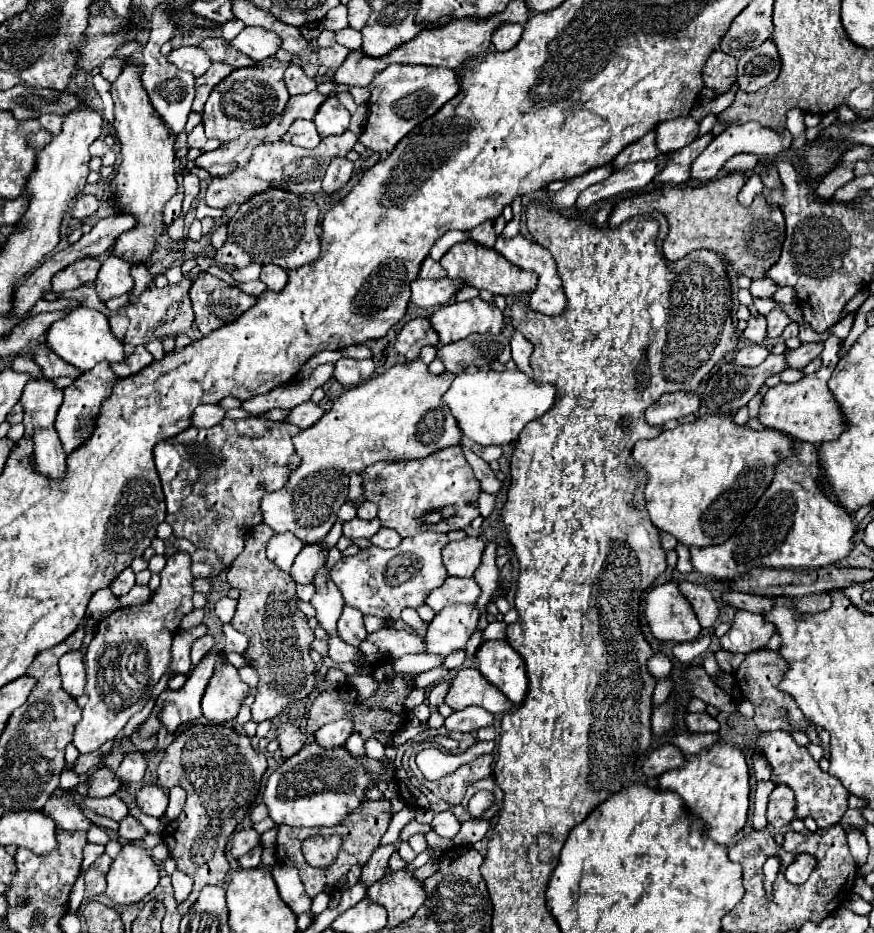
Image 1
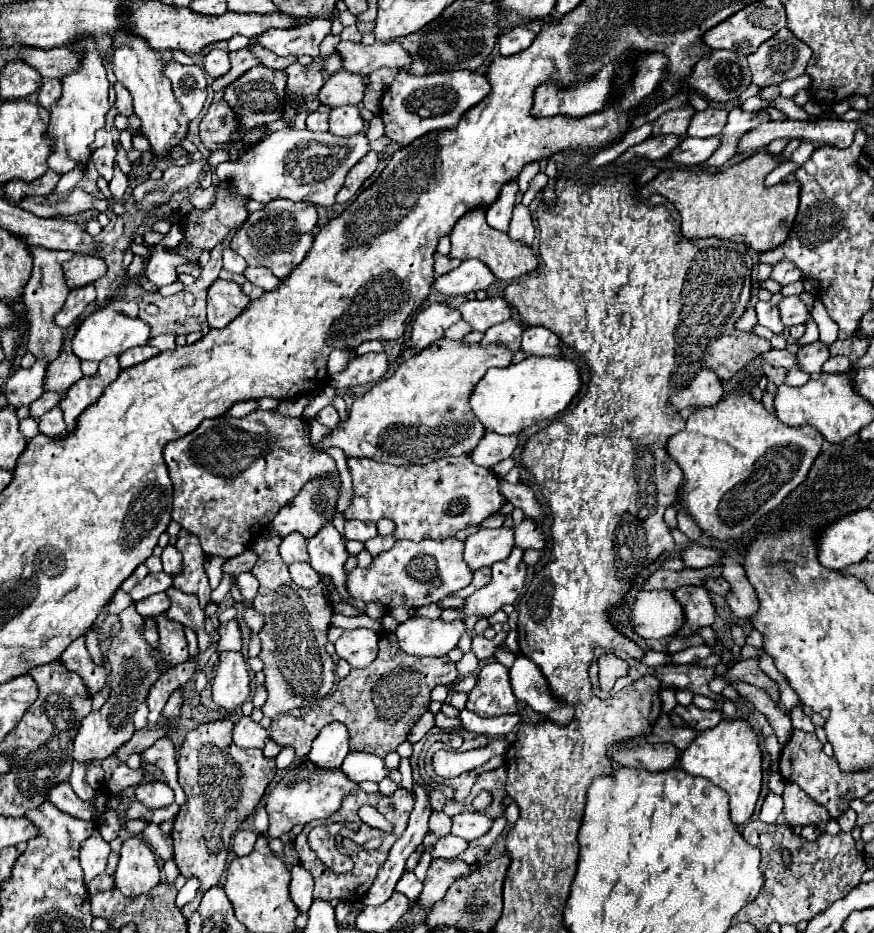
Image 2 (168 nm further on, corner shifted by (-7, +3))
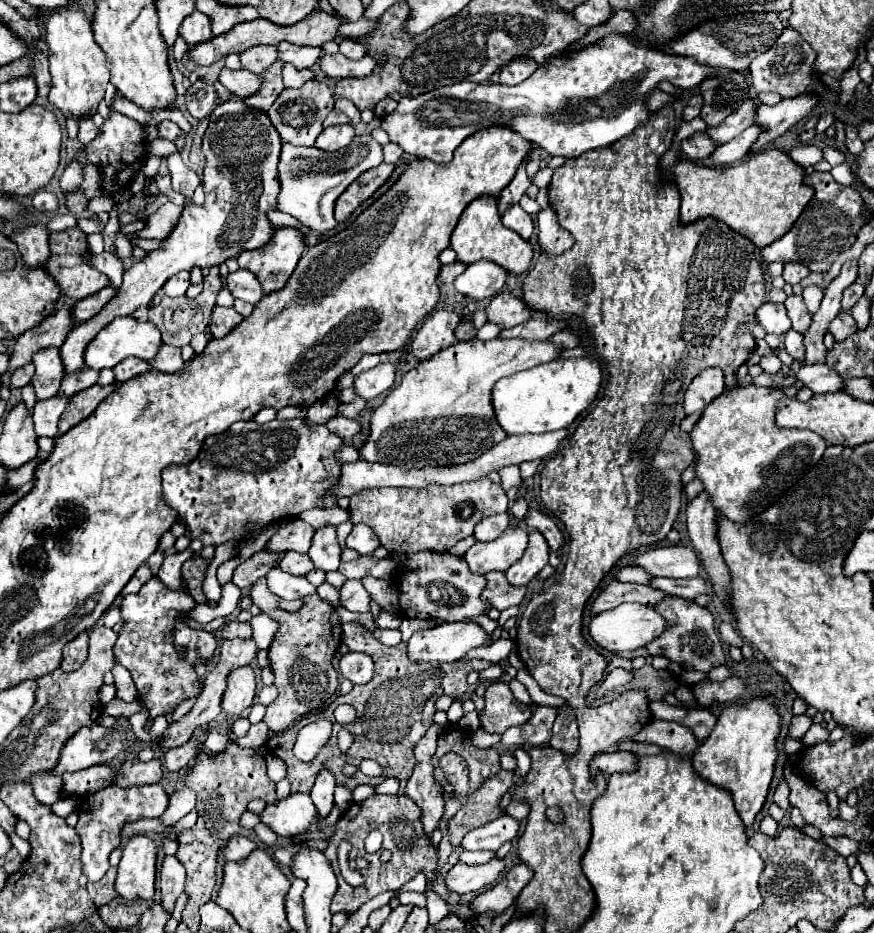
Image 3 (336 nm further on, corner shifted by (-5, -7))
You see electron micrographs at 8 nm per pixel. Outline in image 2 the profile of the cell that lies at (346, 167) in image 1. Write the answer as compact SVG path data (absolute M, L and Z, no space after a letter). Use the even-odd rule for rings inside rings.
M369 151L357 165L353 165L353 169L347 173L345 177L345 185L343 189L337 193L337 203L347 203L363 185L363 181L367 177L371 177L371 173L377 169L377 163L379 163L379 157L377 153Z

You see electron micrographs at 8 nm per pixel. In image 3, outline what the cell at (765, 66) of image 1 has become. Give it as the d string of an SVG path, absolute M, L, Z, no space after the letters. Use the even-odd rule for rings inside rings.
M787 25L781 37L775 41L775 47L753 59L749 73L751 73L751 83L757 93L773 91L779 93L781 97L797 97L807 91L811 77L813 77L813 63L815 63L817 53L811 49L811 45L791 27Z

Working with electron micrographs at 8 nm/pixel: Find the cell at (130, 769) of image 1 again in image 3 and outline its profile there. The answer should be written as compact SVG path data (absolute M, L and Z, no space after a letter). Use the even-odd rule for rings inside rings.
M191 739L191 741L187 741L185 745L175 747L175 749L169 749L169 751L165 753L165 767L167 767L169 771L181 771L183 767L187 767L187 763L189 763L197 753L205 753L205 755L209 755L209 757L215 757L215 755L217 755L217 753L205 749L203 743L195 743L195 741Z

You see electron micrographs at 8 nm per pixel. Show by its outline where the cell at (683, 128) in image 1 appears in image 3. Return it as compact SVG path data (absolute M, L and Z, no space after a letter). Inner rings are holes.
M747 99L733 115L729 115L723 123L723 127L707 127L707 133L719 141L719 143L727 143L731 139L735 139L739 133L743 133L747 127L751 127L755 123L755 113L757 113L757 103Z

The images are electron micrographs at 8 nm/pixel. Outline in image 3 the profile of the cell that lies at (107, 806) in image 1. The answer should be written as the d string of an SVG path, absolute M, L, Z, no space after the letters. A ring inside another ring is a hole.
M177 789L173 795L169 795L169 807L163 813L163 823L175 825L181 817L185 817L195 807L195 791L193 789Z

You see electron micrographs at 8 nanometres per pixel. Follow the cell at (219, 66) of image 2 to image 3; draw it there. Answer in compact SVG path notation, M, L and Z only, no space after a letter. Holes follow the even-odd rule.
M223 69L221 75L219 75L219 83L223 87L227 87L233 95L245 99L245 97L255 95L261 89L263 79L261 79L261 75L255 75L251 71L231 71L231 69Z

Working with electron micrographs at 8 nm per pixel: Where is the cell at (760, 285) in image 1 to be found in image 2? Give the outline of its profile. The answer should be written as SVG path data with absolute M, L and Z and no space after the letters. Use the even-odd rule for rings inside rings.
M781 261L779 265L775 265L773 267L773 271L771 271L771 279L773 281L777 281L779 285L789 285L789 283L795 283L795 281L799 281L803 275L801 275L801 271L793 265L793 263L785 263L785 261Z

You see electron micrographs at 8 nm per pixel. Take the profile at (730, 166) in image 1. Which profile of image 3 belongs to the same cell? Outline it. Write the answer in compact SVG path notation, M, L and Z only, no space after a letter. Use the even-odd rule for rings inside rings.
M803 145L797 149L791 149L789 155L793 157L795 163L799 163L801 167L811 167L815 163L819 163L823 159L823 153L819 147L811 147L811 145Z

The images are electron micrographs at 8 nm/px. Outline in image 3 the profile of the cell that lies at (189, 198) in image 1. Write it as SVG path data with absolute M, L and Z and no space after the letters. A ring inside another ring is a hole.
M179 273L179 275L173 275L167 285L163 285L163 291L169 295L169 297L179 297L179 295L185 295L187 287L191 285L189 281L189 273Z

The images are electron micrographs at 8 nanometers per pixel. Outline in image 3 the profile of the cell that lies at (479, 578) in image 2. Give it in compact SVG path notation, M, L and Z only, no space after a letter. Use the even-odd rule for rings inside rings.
M487 573L487 591L483 591L483 599L487 599L495 609L503 611L513 605L519 605L525 599L527 587L515 587L507 581L503 573Z

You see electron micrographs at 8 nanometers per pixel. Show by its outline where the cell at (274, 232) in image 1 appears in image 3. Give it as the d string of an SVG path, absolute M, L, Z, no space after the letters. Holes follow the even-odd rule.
M281 227L267 247L243 251L237 261L241 269L251 271L259 279L265 293L273 293L283 289L305 251L307 245L303 243L303 235L297 229Z

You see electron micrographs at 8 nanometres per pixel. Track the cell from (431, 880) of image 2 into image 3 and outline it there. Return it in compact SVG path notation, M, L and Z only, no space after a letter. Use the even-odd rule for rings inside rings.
M491 859L485 865L465 865L463 861L459 861L455 867L451 867L451 871L447 873L447 887L457 891L457 893L475 893L481 891L483 887L491 885L493 881L497 881L497 877L503 873L505 863L503 859Z

